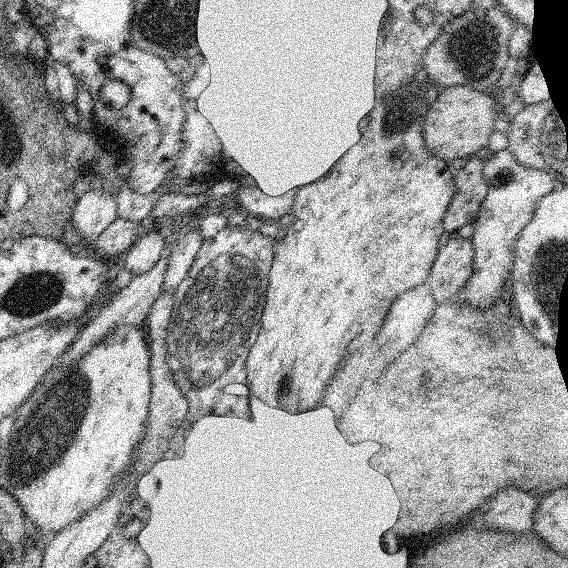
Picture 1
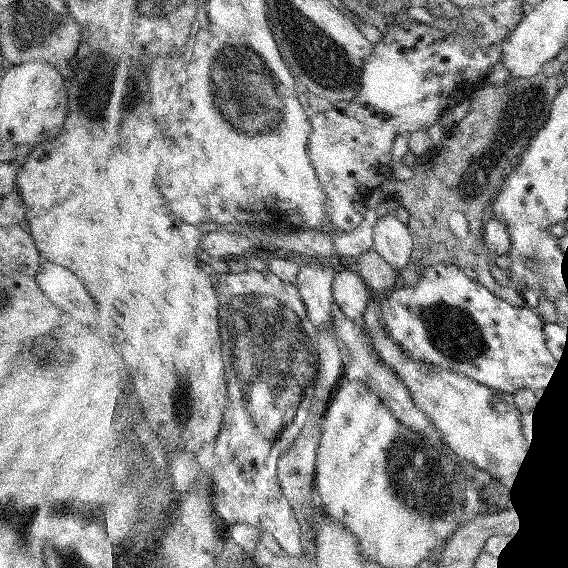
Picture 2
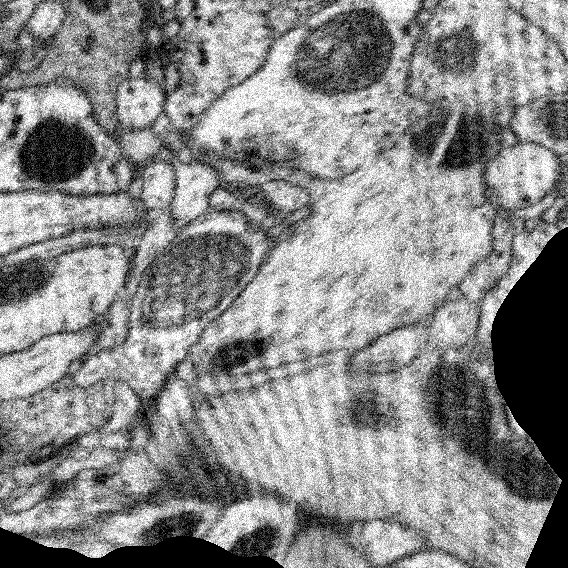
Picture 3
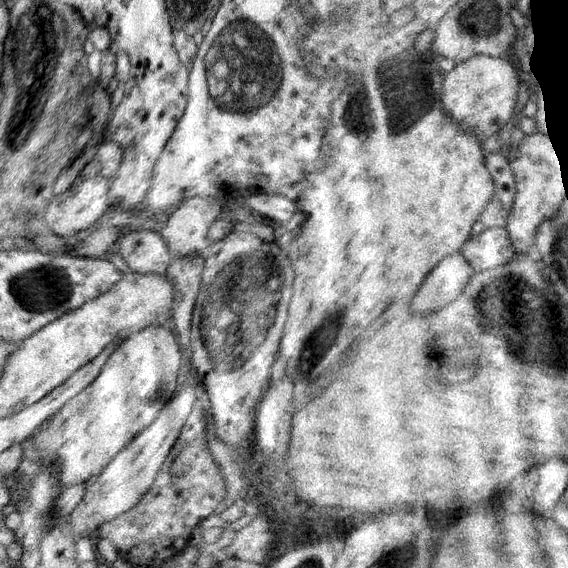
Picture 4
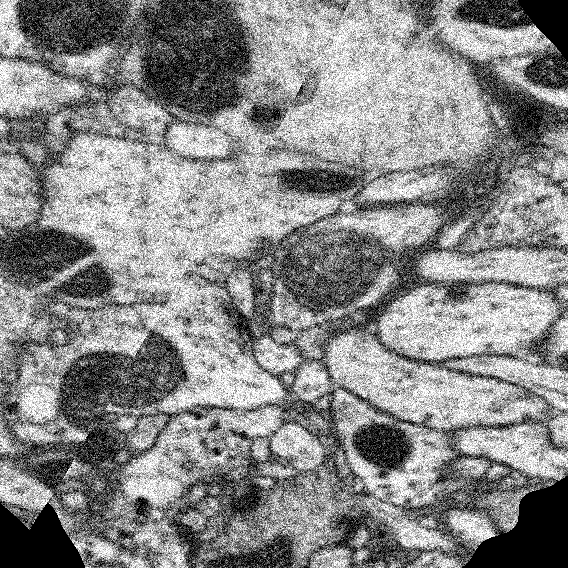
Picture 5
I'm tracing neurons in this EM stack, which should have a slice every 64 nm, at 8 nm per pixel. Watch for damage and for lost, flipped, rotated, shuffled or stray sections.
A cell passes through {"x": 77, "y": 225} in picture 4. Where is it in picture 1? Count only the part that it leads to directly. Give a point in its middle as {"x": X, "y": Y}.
{"x": 95, "y": 213}

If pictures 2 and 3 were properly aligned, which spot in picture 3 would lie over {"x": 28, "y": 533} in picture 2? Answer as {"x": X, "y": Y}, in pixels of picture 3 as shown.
{"x": 293, "y": 531}

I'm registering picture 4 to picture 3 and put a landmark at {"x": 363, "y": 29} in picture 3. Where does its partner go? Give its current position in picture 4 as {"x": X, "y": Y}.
{"x": 242, "y": 40}

